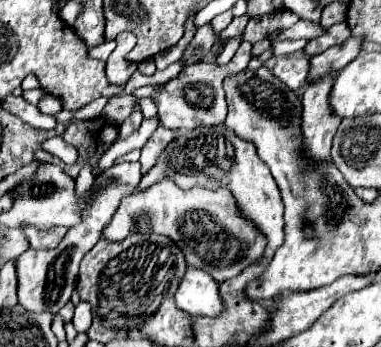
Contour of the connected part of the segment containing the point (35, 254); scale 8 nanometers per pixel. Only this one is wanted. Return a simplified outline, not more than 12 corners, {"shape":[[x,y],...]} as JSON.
{"shape":[[121,163],[100,185],[55,253],[27,249],[17,295],[27,311],[57,313],[77,283],[83,255],[141,181]]}

